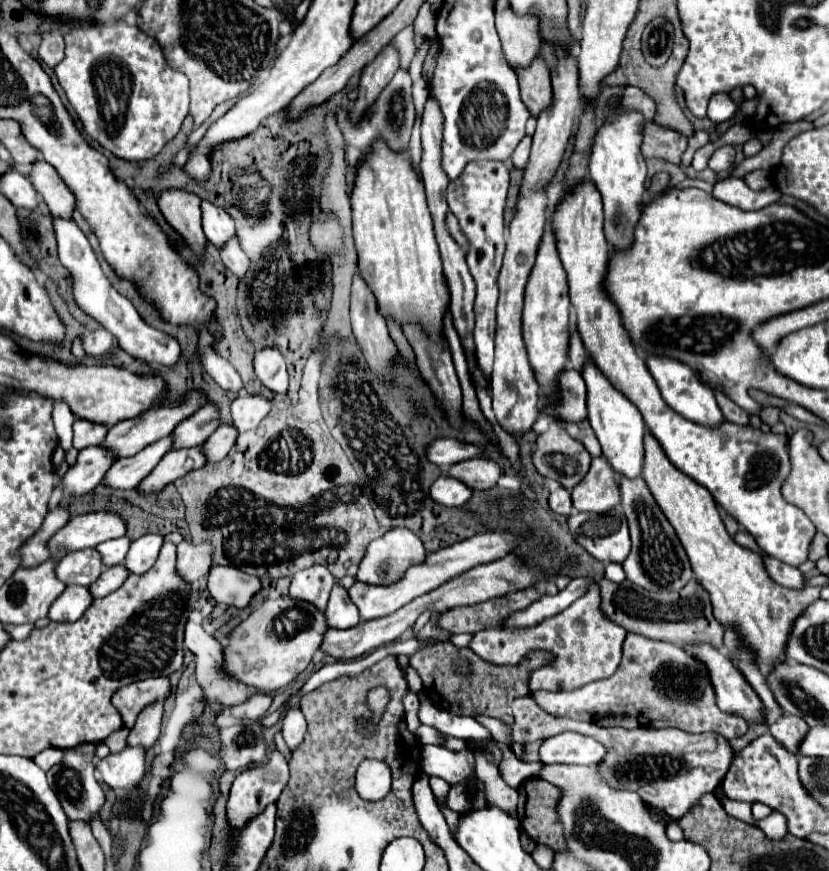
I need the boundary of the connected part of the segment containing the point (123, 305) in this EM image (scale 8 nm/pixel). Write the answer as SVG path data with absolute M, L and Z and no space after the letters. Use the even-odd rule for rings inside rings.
M54 218L54 228L56 228L60 262L70 270L70 276L74 278L74 298L76 298L78 306L86 314L96 318L106 330L110 330L118 340L118 346L124 352L128 352L130 356L134 356L134 358L138 358L138 360L142 360L146 364L156 364L156 366L162 366L162 368L174 366L182 358L182 348L180 348L178 340L168 336L166 332L160 332L160 330L148 326L140 318L140 314L136 312L132 302L128 298L120 296L114 290L114 286L104 276L86 234L78 228L78 224L74 220Z

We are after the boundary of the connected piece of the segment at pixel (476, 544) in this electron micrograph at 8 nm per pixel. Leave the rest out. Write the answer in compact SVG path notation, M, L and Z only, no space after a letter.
M488 530L484 534L476 534L464 542L458 542L458 544L452 544L452 546L446 546L446 548L440 548L438 552L432 552L424 558L424 562L420 564L414 564L410 566L402 580L390 584L390 586L376 586L376 584L364 584L364 582L356 582L348 592L350 592L350 598L352 602L358 606L360 610L360 618L362 620L374 620L374 618L382 618L382 616L388 616L392 612L396 612L398 608L406 606L410 600L442 586L444 582L452 580L454 576L474 568L474 566L480 566L480 564L486 564L486 562L492 562L492 560L498 560L498 558L504 558L506 554L510 554L520 542L520 536L518 534L512 534L512 532L504 532L504 530Z

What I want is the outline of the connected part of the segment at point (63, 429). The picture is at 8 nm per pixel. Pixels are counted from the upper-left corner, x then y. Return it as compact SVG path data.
M54 402L54 426L60 438L60 446L65 453L72 448L72 422L74 422L74 414L70 412L70 408L66 406L66 402Z

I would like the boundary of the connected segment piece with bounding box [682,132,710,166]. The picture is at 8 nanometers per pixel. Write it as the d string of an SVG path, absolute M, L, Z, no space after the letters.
M696 132L696 134L688 140L688 148L686 148L684 156L682 156L682 166L690 166L694 152L696 152L698 148L702 148L704 144L708 144L708 142L710 142L710 136L708 136L706 132Z

